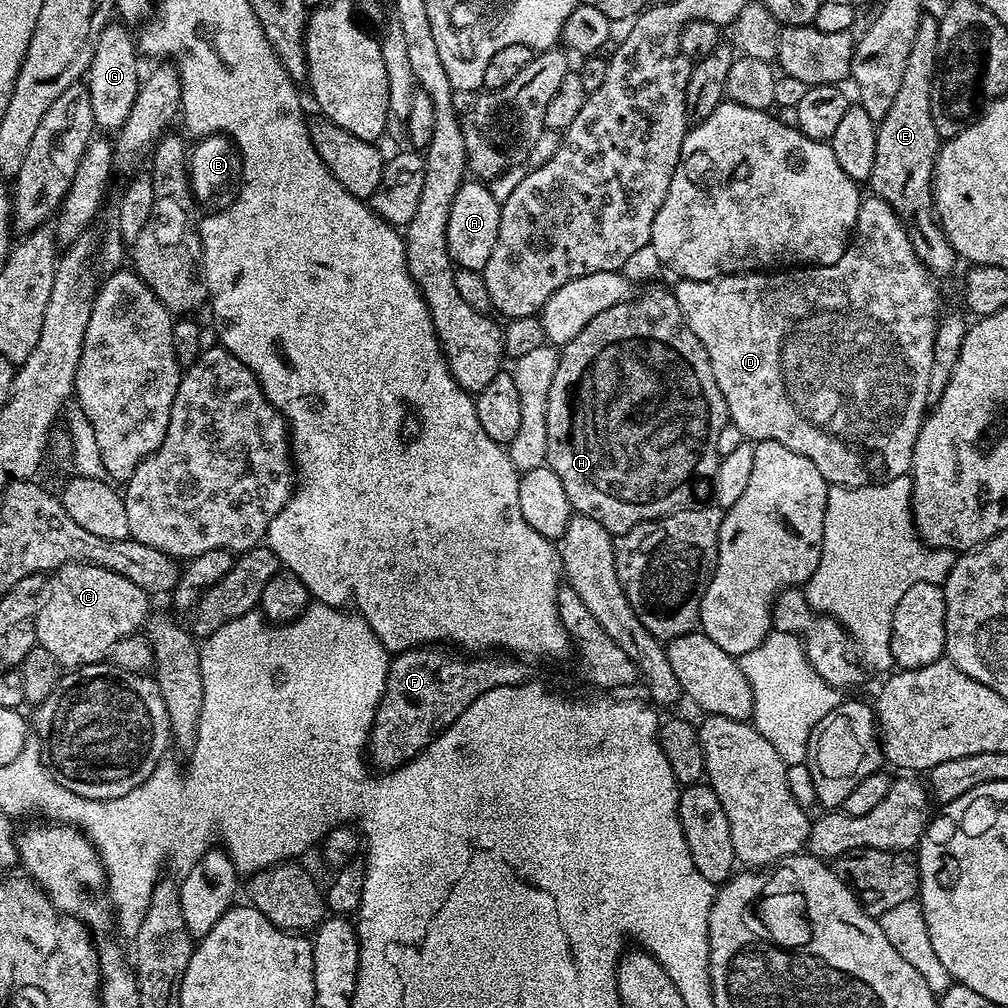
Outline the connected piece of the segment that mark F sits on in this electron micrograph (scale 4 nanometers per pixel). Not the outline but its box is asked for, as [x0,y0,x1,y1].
[366,647,529,769]

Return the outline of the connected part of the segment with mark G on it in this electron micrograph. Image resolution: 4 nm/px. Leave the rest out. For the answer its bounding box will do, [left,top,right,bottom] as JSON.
[86,23,142,134]

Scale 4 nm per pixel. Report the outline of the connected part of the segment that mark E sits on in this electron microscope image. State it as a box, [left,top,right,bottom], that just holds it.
[866,14,958,278]

